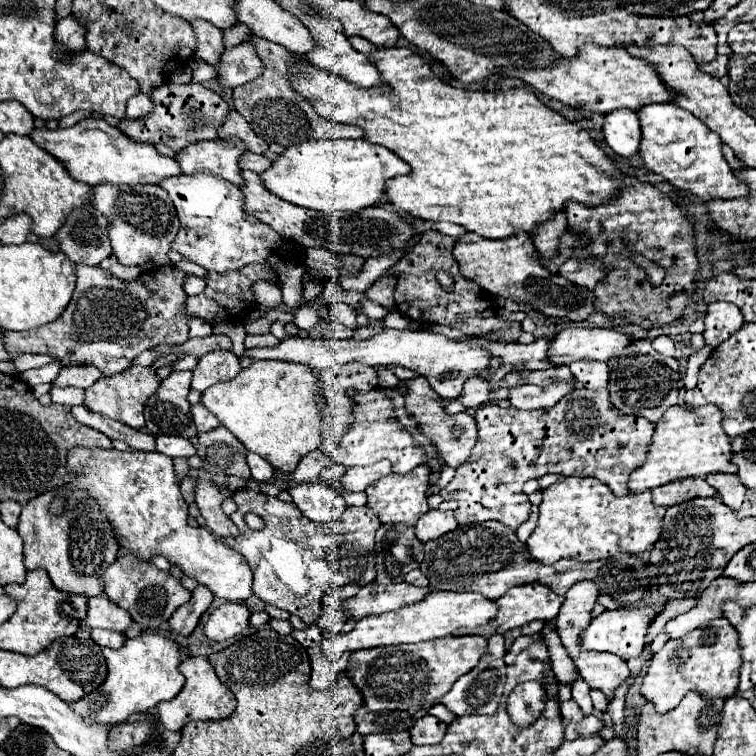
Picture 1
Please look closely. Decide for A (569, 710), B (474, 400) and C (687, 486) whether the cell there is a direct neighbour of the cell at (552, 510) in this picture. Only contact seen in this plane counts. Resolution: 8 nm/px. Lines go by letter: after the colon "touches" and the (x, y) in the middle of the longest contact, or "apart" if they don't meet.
A: apart
B: apart
C: touches (652, 502)

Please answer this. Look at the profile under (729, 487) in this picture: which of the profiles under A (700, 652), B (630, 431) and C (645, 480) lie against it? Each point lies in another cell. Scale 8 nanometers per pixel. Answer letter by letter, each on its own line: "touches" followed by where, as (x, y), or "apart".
A: apart
B: apart
C: touches (720, 472)

